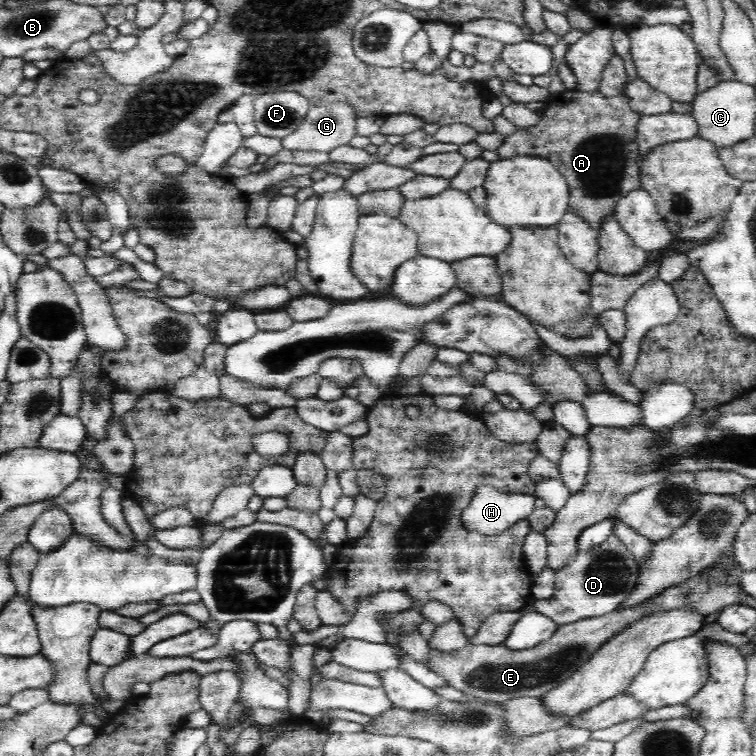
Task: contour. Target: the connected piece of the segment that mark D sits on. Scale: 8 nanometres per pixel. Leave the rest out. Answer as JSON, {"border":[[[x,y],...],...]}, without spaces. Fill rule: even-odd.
{"border":[[[616,535],[609,536],[606,542],[590,548],[590,550],[576,550],[576,554],[557,570],[555,574],[554,595],[547,600],[534,600],[534,611],[544,614],[556,625],[568,625],[580,620],[598,617],[616,611],[634,590],[638,580],[640,564],[632,557],[630,549]]]}

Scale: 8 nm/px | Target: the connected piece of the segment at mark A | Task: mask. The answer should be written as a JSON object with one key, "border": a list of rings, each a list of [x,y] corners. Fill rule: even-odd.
{"border":[[[566,89],[560,95],[552,96],[542,112],[538,124],[532,127],[518,127],[515,133],[506,136],[497,154],[500,159],[528,155],[544,158],[552,163],[566,179],[569,188],[568,213],[576,214],[594,230],[599,231],[605,221],[614,216],[620,198],[641,188],[641,156],[637,135],[641,115],[631,110],[631,99],[626,95],[609,97],[598,90],[579,92],[576,89]]]}

